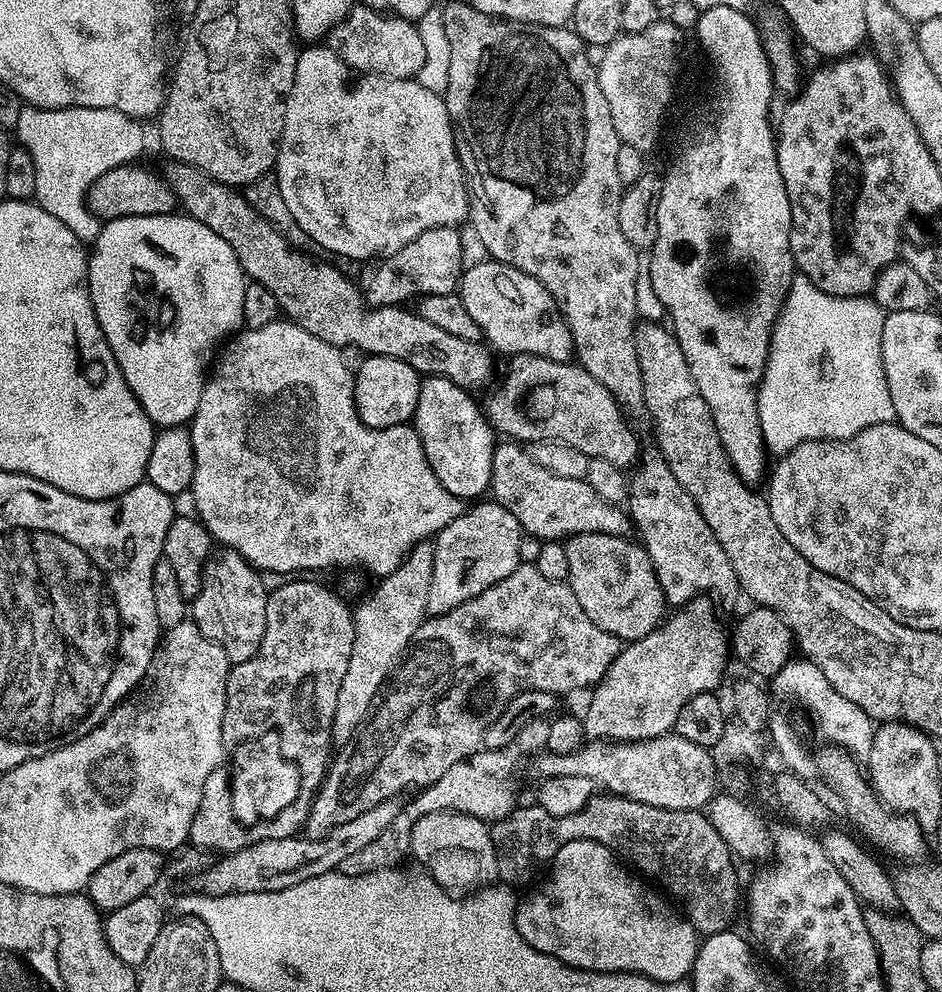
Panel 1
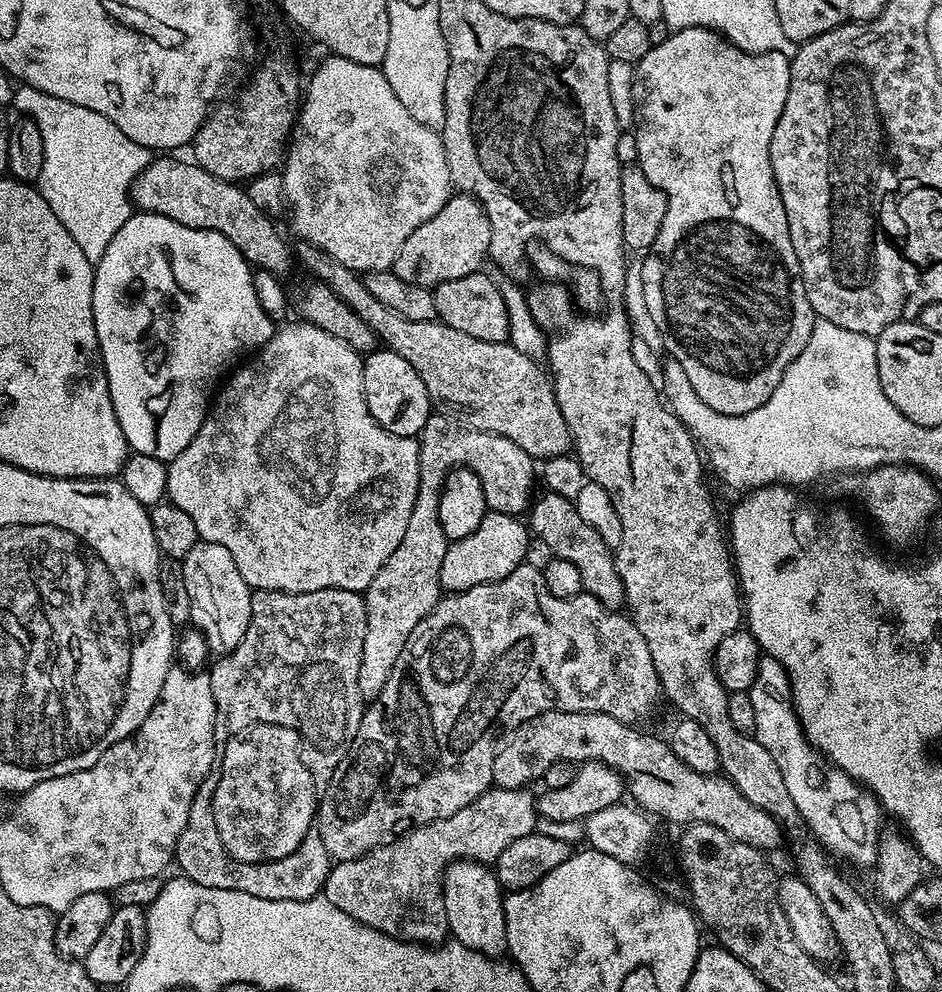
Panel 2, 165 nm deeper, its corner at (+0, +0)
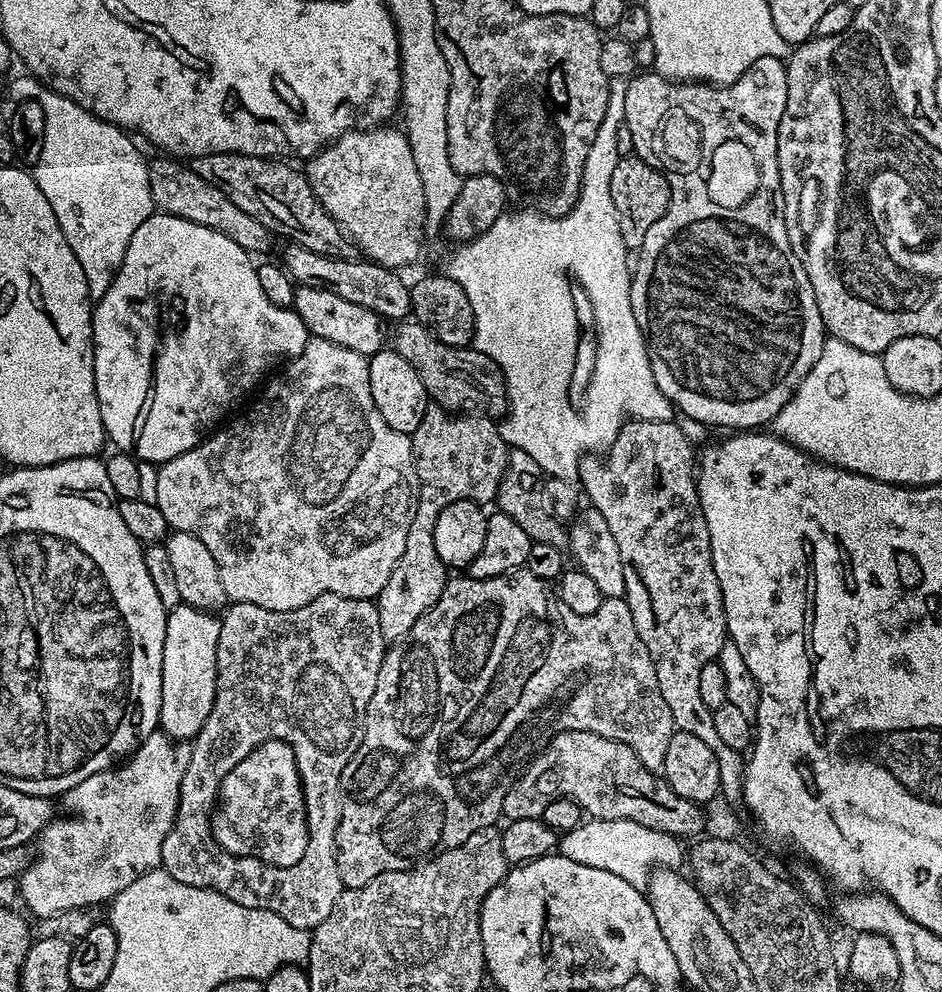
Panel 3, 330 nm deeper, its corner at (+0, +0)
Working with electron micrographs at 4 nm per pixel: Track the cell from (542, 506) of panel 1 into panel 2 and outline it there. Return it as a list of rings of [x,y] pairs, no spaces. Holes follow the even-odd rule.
[[[447,414],[429,416],[418,443],[418,490],[406,534],[402,534],[402,542],[398,542],[394,554],[386,558],[382,570],[374,574],[374,582],[362,593],[366,606],[366,642],[362,642],[362,666],[358,666],[358,690],[368,702],[375,700],[382,686],[386,686],[398,654],[402,654],[410,634],[414,634],[414,626],[442,599],[442,558],[446,558],[450,541],[438,518],[438,502],[448,473],[453,468],[474,470],[489,501],[500,500],[499,511],[514,517],[529,511],[534,499],[532,487],[538,484],[538,468],[532,465],[534,457],[526,454],[522,446],[514,446],[505,436],[467,427]]]

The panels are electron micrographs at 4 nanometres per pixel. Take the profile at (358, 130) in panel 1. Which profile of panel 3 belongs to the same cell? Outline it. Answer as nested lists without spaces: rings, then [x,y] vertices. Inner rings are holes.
[[[377,126],[367,130],[353,130],[344,132],[336,140],[332,141],[327,148],[321,148],[315,156],[307,161],[306,175],[318,202],[340,223],[344,229],[344,235],[356,245],[357,249],[367,259],[375,260],[376,263],[393,270],[404,270],[407,264],[412,264],[420,256],[420,247],[424,244],[424,232],[426,233],[426,194],[422,190],[422,178],[418,178],[418,166],[414,163],[414,154],[408,145],[408,137],[399,127]]]

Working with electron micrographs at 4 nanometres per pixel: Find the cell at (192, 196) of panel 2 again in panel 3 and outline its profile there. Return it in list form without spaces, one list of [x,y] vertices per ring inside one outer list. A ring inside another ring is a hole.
[[[299,285],[294,294],[292,308],[302,318],[309,337],[317,336],[326,342],[334,342],[338,346],[346,346],[346,350],[354,350],[363,356],[373,356],[386,344],[385,321],[374,310],[366,310],[366,306],[354,306],[354,302],[346,302],[346,298],[338,298],[325,288],[311,288]]]

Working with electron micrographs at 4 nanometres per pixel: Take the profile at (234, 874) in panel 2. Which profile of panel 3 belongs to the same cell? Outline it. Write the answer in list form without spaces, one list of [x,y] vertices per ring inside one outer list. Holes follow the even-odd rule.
[[[327,592],[298,610],[285,612],[232,602],[223,609],[219,622],[214,706],[210,710],[210,718],[206,718],[202,730],[190,744],[191,751],[200,755],[197,760],[195,757],[195,767],[197,764],[200,768],[212,768],[216,764],[216,776],[221,778],[259,744],[268,740],[288,743],[293,748],[304,791],[309,841],[302,858],[294,866],[285,868],[250,856],[240,857],[228,853],[212,833],[212,813],[217,803],[217,777],[193,775],[180,791],[176,821],[170,834],[166,834],[166,842],[162,842],[160,863],[170,878],[186,886],[208,888],[230,898],[230,902],[238,902],[238,906],[270,910],[286,918],[290,926],[311,930],[326,922],[330,910],[334,910],[334,902],[338,902],[340,893],[345,889],[340,881],[336,861],[340,784],[344,780],[344,771],[350,758],[362,742],[366,706],[370,698],[374,698],[374,686],[378,686],[378,674],[384,661],[386,641],[378,622],[378,610],[373,601]]]

